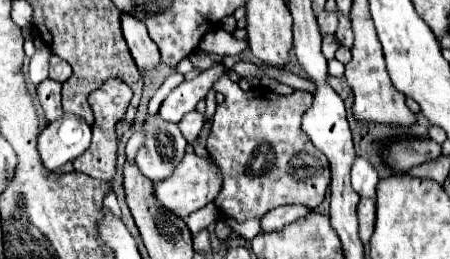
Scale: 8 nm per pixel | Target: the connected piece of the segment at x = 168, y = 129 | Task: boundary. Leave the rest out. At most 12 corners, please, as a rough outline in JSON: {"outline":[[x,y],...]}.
{"outline":[[147,116],[135,162],[159,182],[181,162],[177,124]]}

